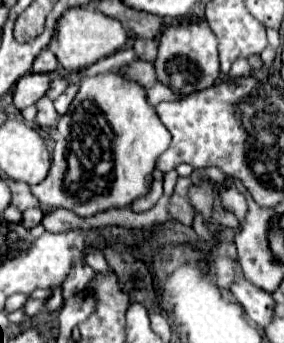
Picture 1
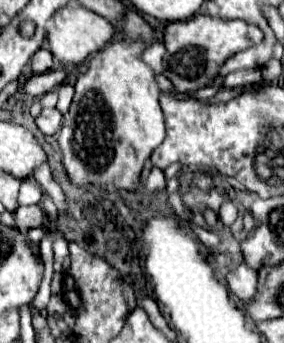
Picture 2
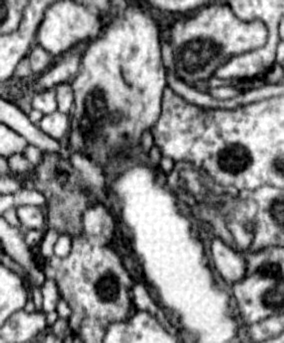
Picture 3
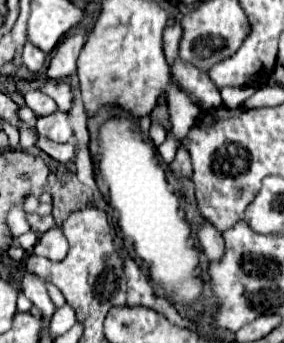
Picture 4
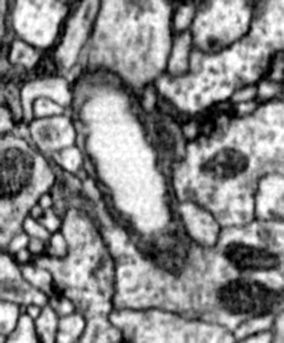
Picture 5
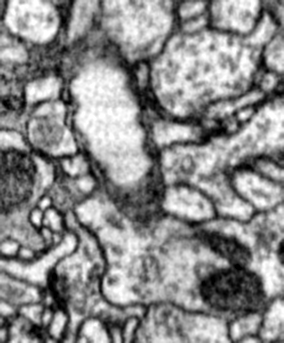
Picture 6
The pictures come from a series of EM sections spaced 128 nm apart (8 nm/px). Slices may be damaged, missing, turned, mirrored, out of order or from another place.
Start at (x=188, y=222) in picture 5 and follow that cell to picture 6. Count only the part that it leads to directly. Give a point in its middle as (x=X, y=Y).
(x=186, y=202)

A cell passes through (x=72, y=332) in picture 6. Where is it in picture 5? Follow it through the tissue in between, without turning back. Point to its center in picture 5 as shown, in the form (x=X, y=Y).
(x=85, y=276)

